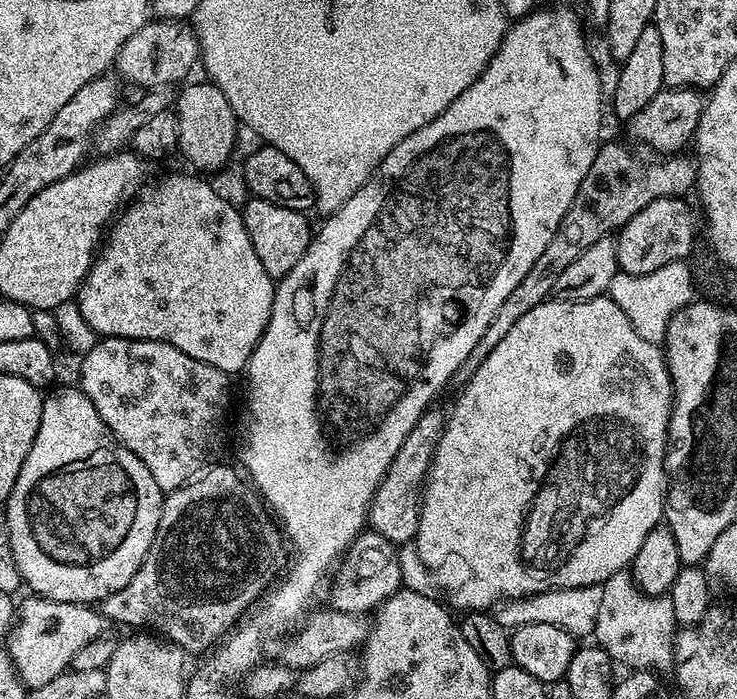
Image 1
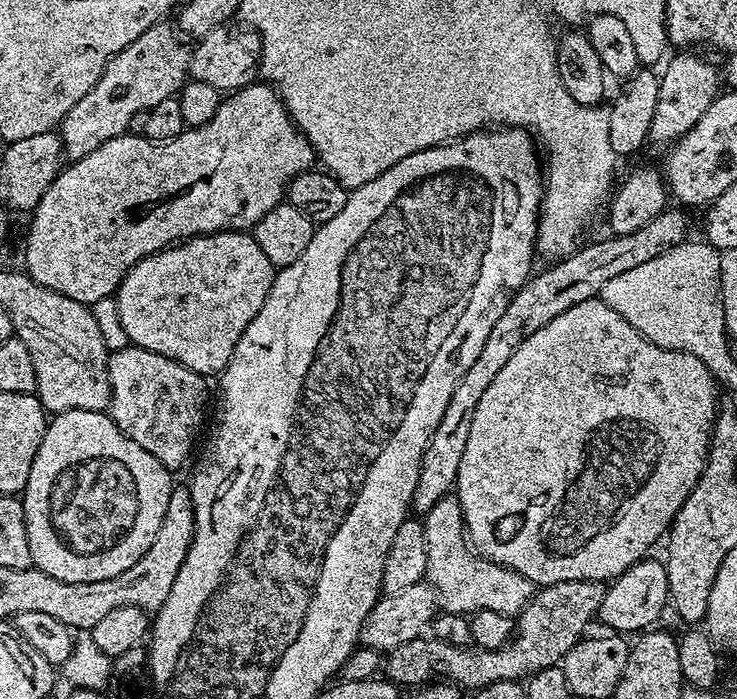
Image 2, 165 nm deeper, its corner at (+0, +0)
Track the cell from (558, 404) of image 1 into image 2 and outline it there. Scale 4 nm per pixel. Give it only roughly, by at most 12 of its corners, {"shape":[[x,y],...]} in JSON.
{"shape":[[603,300],[486,386],[454,489],[536,586],[615,580],[708,460],[712,371]]}

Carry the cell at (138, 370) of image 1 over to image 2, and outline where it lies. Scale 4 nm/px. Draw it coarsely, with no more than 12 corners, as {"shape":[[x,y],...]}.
{"shape":[[135,346],[109,355],[110,415],[166,469],[193,459],[209,381]]}

